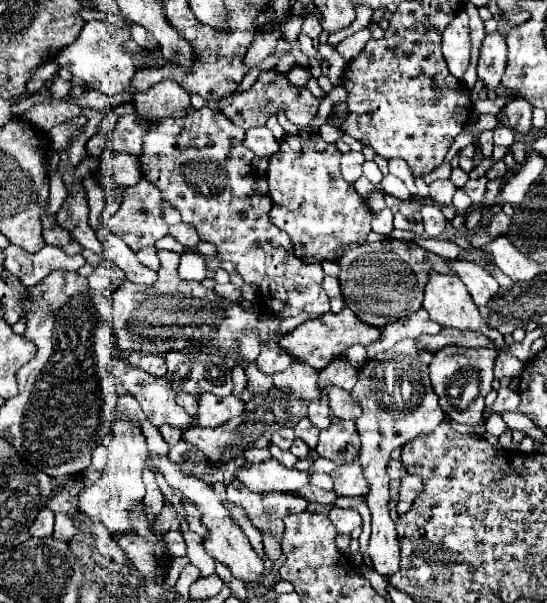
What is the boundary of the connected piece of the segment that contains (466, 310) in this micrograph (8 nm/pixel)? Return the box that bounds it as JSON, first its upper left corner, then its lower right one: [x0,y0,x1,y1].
[424,271,510,353]

